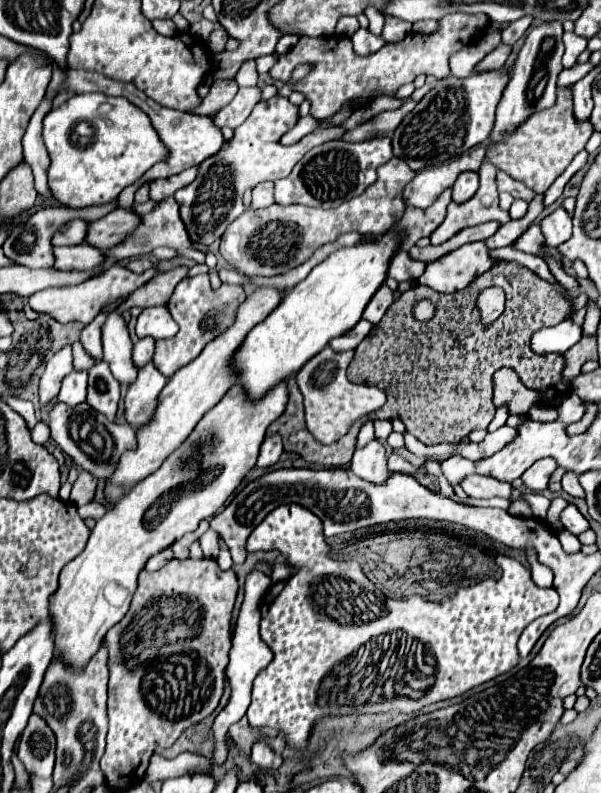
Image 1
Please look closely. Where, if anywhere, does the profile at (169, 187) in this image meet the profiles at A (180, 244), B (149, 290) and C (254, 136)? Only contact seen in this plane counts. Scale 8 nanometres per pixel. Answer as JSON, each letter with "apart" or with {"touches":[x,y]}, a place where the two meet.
{"A":{"touches":[165,198]},"B":"apart","C":{"touches":[188,184]}}

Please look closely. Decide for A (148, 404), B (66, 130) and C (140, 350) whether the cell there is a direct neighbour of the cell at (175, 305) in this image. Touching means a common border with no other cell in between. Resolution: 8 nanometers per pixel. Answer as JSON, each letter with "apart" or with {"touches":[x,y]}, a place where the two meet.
{"A":{"touches":[159,371]},"B":"apart","C":{"touches":[153,352]}}

